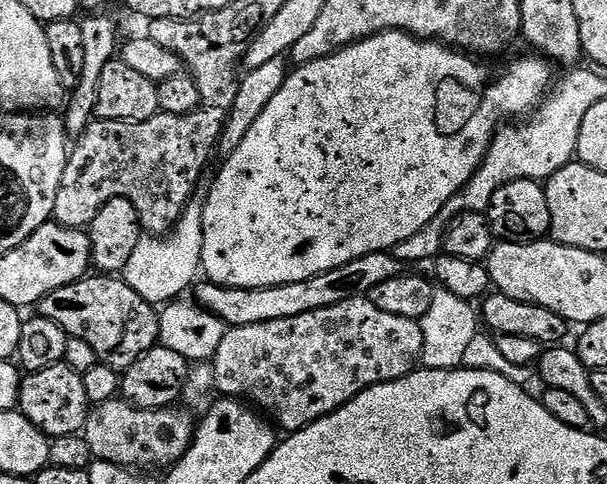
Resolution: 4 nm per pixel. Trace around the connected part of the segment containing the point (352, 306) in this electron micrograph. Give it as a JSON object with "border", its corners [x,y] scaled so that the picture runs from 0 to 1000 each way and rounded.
{"border":[[[606,614],[580,616],[565,628],[526,636],[519,645],[499,645],[499,653],[473,661],[440,661],[440,669],[377,678],[367,711],[362,711],[348,746],[351,793],[379,824],[409,826],[458,882],[463,878],[470,893],[488,893],[549,855],[558,841],[570,839],[605,802],[679,773],[695,746],[697,711],[697,686],[689,659],[644,653],[644,645],[618,636]]]}

